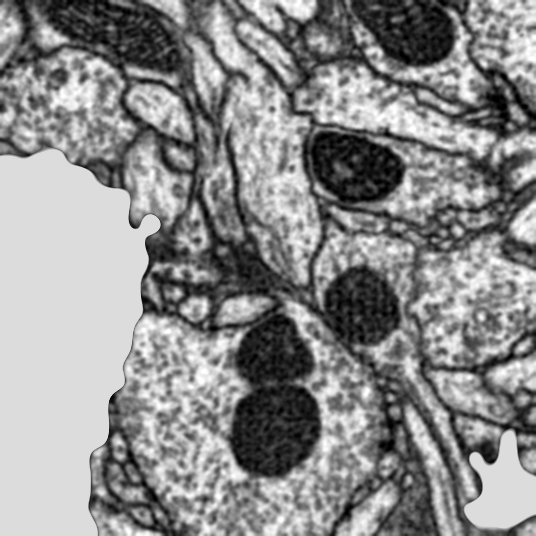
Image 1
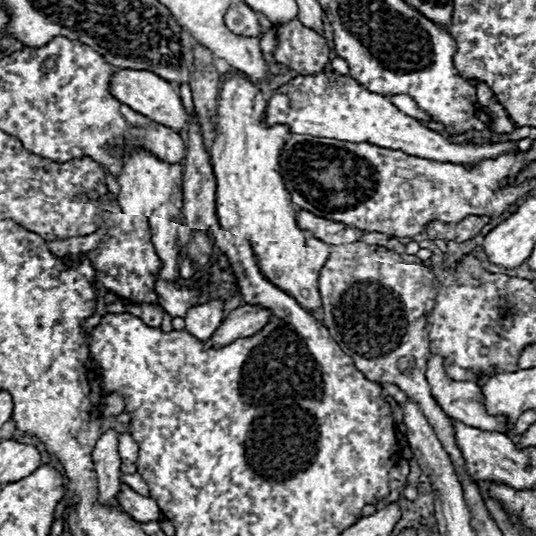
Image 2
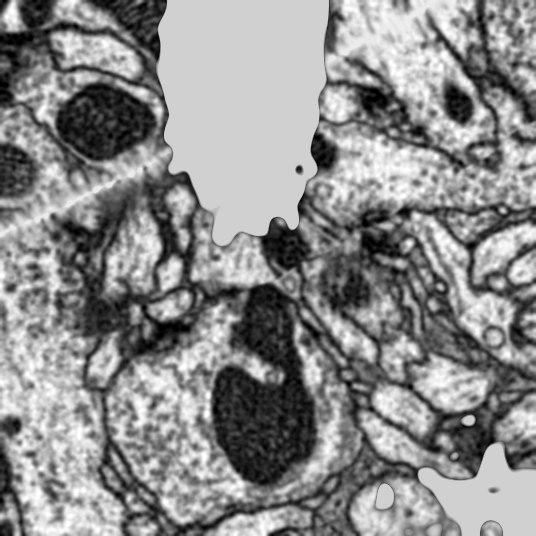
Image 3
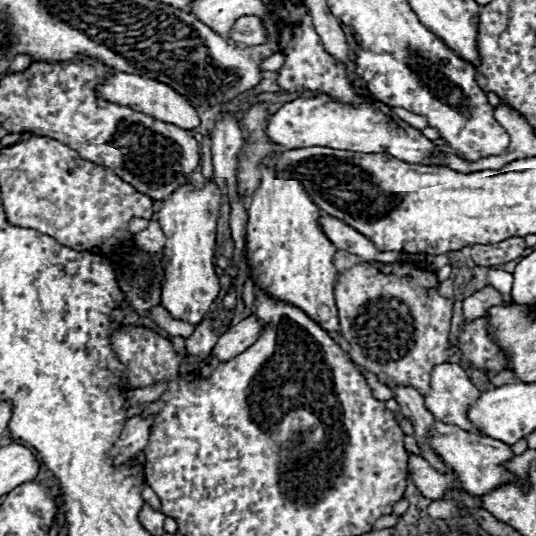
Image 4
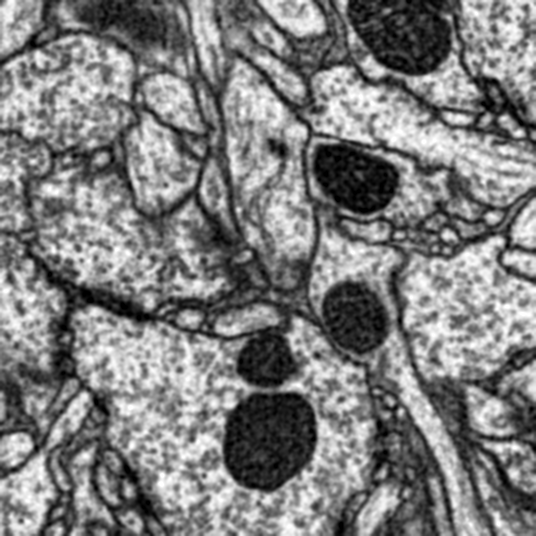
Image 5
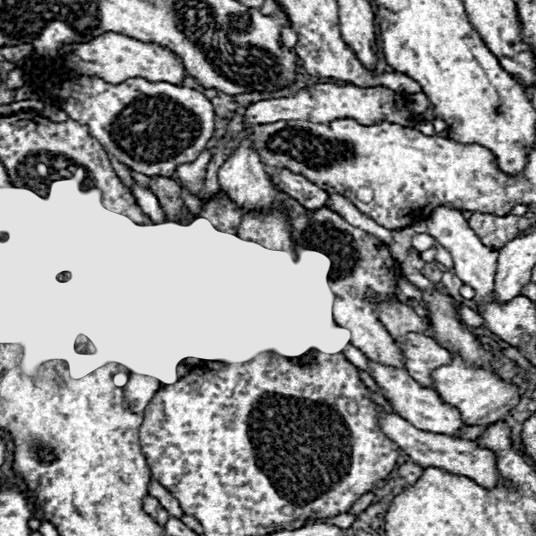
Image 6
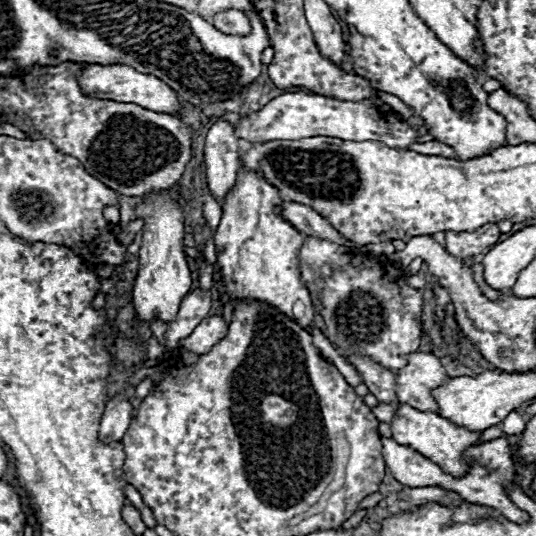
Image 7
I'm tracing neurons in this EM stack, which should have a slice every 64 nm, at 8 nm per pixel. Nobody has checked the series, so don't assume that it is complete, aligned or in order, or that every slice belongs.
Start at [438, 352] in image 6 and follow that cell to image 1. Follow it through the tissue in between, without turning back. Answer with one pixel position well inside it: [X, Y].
[463, 390]

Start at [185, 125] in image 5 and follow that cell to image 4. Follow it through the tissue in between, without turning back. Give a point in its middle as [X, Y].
[154, 98]

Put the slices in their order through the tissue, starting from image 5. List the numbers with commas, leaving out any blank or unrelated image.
5, 1, 2, 4, 7, 3, 6

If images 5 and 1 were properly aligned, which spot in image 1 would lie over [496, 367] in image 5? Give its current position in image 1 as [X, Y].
[501, 356]

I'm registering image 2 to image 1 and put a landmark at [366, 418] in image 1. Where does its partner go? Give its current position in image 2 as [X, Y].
[374, 431]

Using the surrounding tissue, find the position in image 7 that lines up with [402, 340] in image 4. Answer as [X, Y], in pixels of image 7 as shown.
[377, 328]

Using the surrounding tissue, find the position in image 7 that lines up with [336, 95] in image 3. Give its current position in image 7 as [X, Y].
[347, 113]

